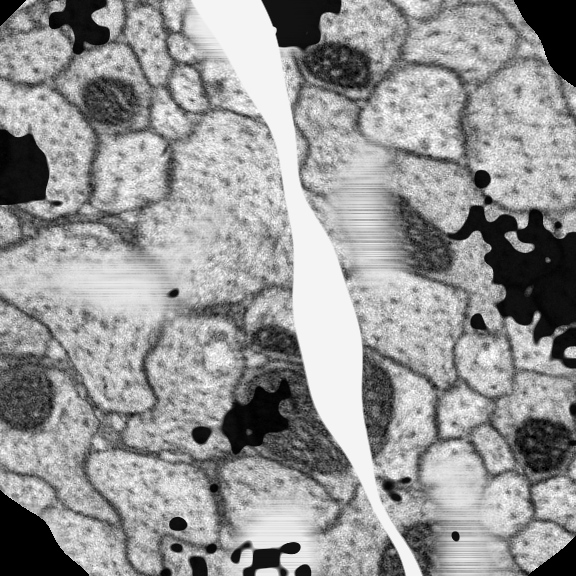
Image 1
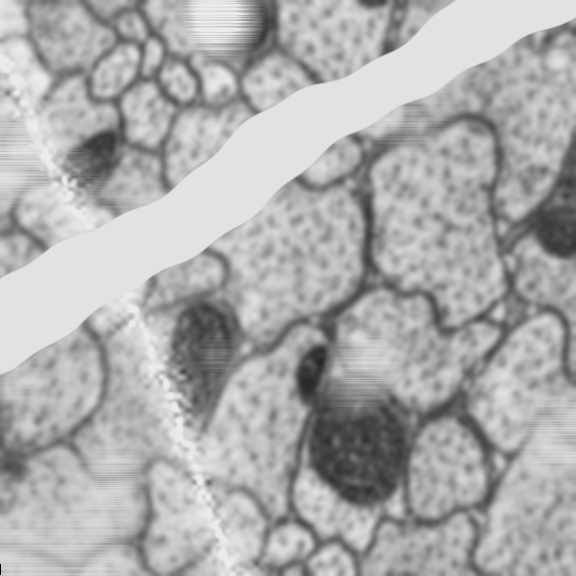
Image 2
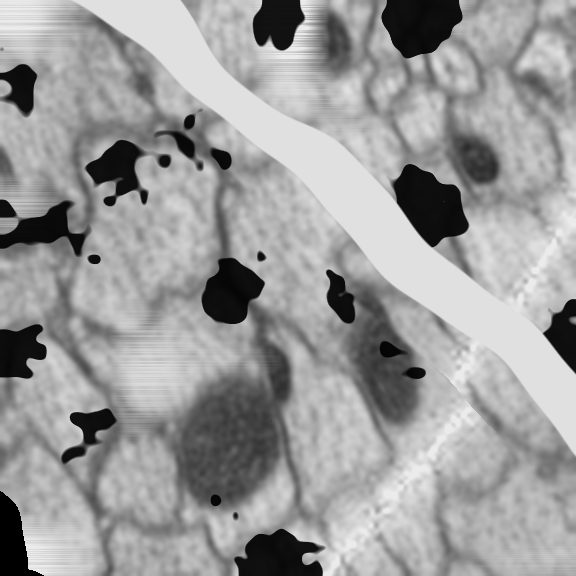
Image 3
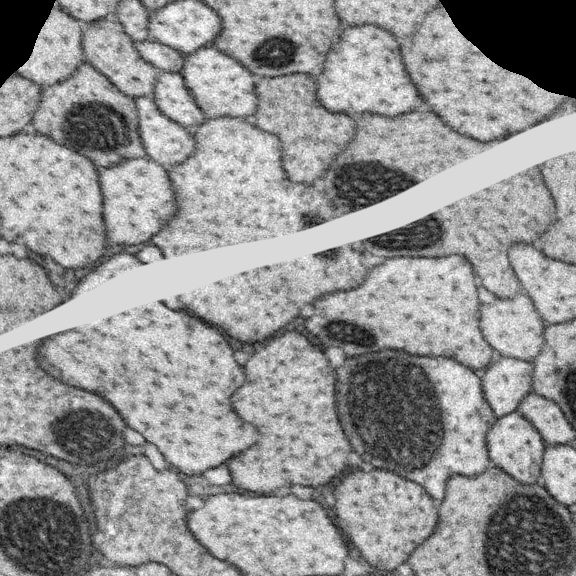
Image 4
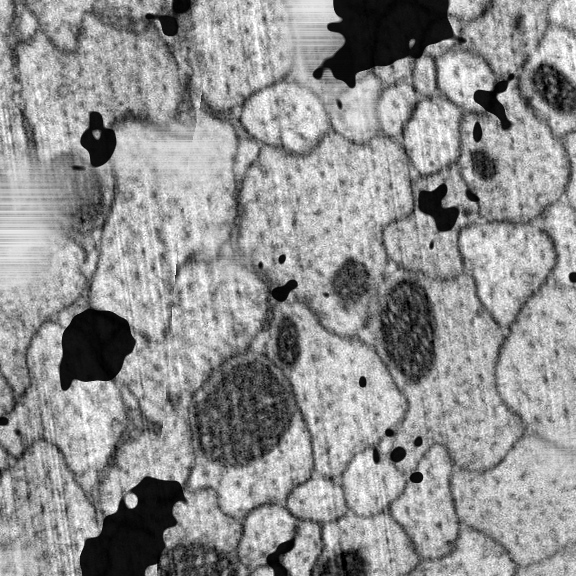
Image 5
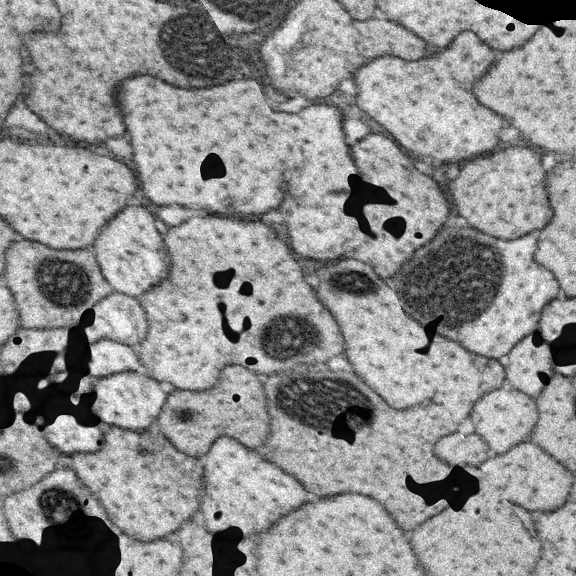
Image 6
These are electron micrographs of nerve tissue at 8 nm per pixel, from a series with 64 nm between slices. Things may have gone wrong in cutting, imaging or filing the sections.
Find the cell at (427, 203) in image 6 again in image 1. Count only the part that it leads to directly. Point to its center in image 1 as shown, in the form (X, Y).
(190, 371)

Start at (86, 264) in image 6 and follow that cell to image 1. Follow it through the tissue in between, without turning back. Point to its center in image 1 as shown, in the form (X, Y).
(112, 78)

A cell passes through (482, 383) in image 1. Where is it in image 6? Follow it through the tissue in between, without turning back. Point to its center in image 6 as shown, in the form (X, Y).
(505, 418)

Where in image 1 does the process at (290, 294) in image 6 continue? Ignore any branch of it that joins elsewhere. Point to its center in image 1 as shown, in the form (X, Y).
(233, 229)

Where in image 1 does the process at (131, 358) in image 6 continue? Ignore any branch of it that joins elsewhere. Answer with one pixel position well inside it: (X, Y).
(187, 89)

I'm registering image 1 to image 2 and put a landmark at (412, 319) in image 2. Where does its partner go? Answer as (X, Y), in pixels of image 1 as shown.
(174, 375)

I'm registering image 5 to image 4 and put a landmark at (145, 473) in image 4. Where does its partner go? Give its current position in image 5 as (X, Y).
(68, 252)

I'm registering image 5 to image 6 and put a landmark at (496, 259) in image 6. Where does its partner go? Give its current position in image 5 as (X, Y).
(216, 459)

